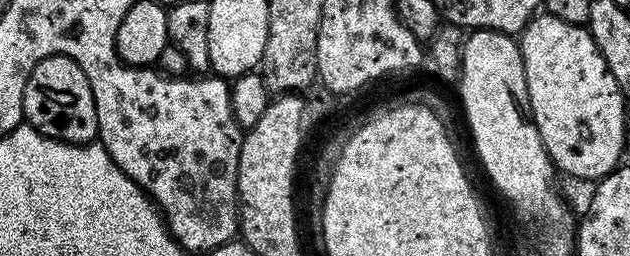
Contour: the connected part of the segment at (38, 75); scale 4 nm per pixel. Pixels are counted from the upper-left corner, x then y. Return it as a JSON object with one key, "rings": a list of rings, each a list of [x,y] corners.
{"rings":[[[63,54],[48,56],[40,60],[36,68],[32,68],[28,84],[24,84],[22,116],[25,125],[36,128],[41,134],[54,138],[57,142],[89,146],[98,136],[96,100],[92,96],[88,76],[84,76],[84,68],[80,68],[76,60]]]}

